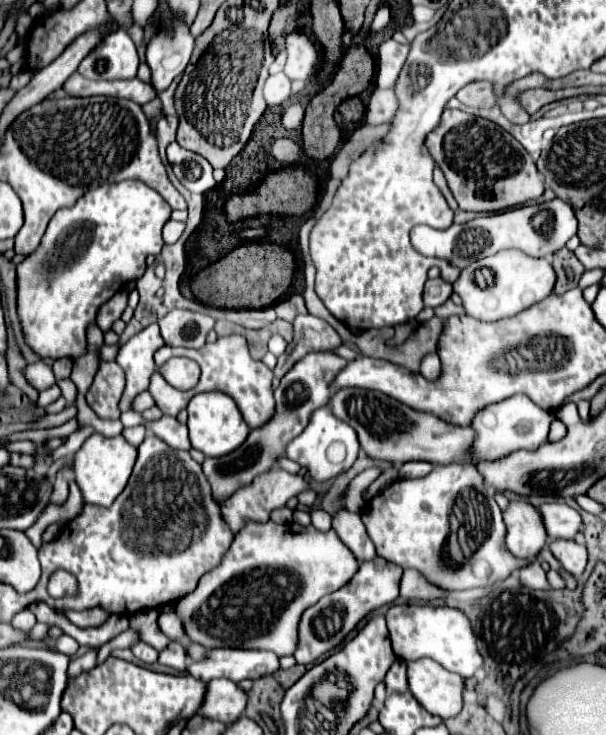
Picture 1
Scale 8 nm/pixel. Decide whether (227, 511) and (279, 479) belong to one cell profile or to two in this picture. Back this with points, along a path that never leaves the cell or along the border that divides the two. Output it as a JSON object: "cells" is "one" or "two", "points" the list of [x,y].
{"cells":"one","points":[[240,502]]}

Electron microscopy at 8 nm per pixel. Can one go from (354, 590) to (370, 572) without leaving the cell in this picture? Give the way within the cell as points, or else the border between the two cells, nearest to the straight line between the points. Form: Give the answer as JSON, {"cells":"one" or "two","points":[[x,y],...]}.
{"cells":"one","points":[[359,580]]}

